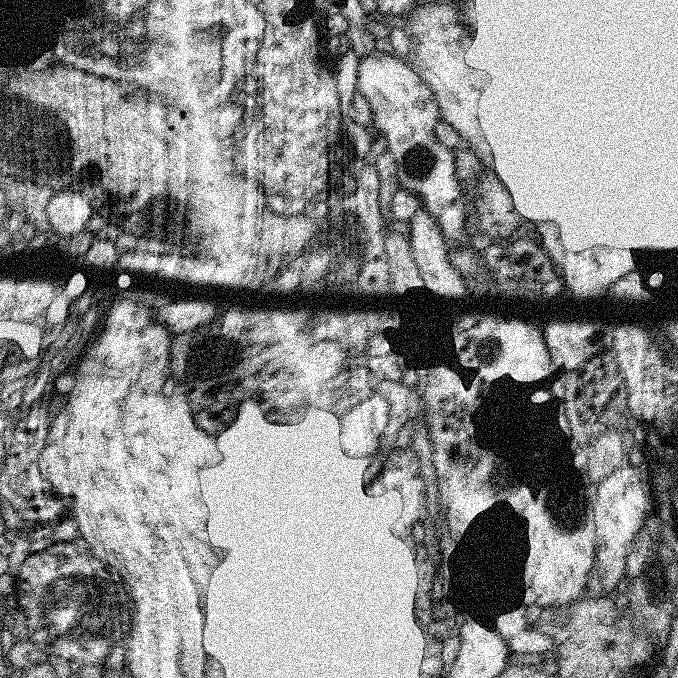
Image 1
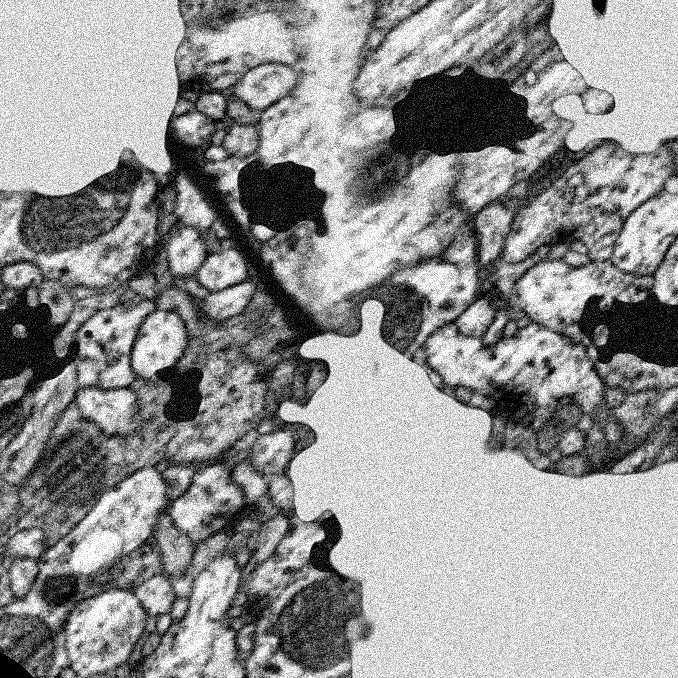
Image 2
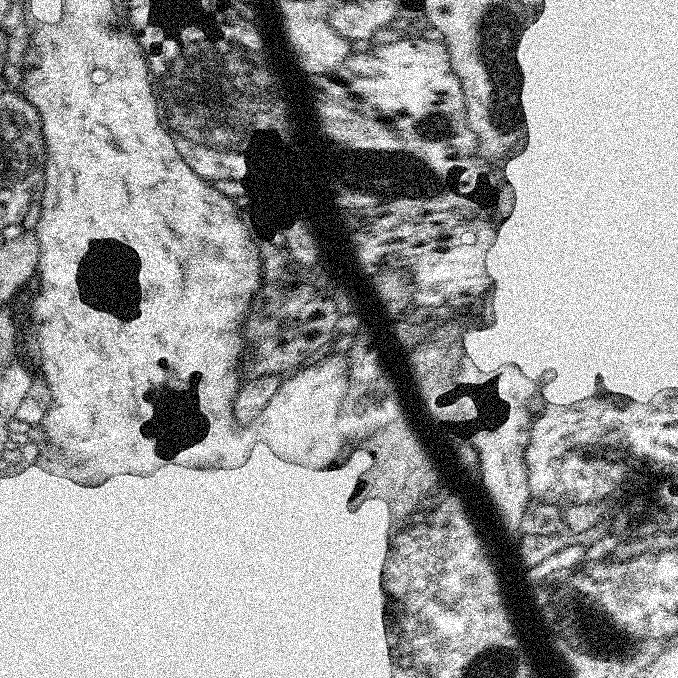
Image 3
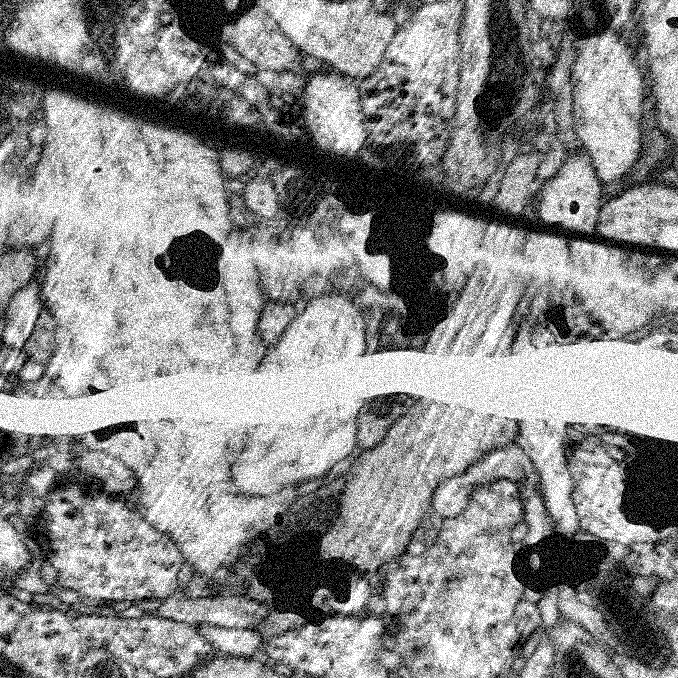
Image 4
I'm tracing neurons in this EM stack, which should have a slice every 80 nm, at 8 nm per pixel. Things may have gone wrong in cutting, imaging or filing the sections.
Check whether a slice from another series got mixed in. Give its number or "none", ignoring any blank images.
2

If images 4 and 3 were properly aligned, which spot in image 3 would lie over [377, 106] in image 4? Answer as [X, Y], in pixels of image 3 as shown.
[336, 113]

